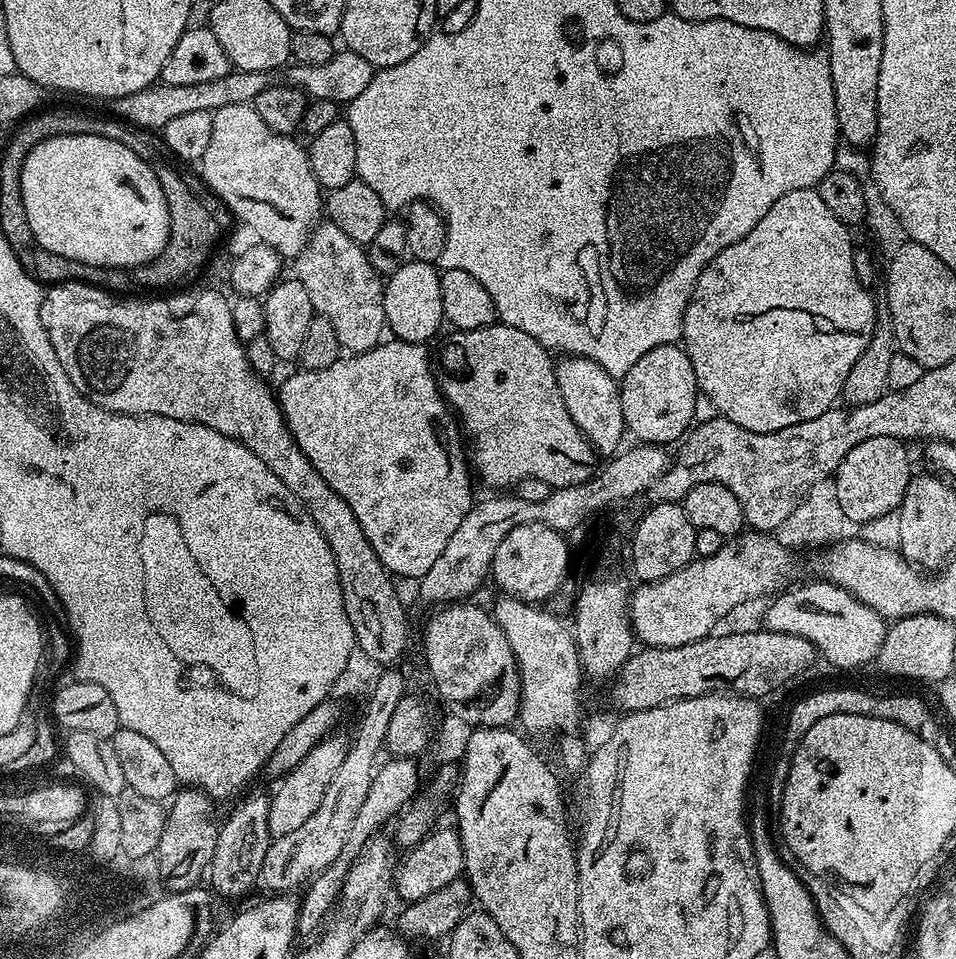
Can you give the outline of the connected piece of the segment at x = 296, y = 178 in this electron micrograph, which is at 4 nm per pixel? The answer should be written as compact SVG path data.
M252 104L222 106L212 113L214 131L210 134L210 147L198 161L204 180L220 195L220 200L249 228L257 232L263 243L271 246L284 258L295 258L308 244L313 228L322 220L326 196L320 183L314 178L314 170L308 161L307 151L292 141L291 135L270 130L256 113Z

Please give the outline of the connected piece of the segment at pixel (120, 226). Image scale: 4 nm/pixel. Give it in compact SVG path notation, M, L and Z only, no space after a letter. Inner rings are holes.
M62 134L39 140L32 160L26 161L20 189L33 241L62 258L103 268L137 268L151 264L164 252L170 234L170 214L156 168L114 138Z

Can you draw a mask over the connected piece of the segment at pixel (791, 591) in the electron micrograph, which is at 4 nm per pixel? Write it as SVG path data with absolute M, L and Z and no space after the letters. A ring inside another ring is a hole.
M816 578L813 584L804 584L801 588L795 586L779 593L771 601L768 613L764 616L763 627L770 632L785 632L798 638L806 638L816 646L817 653L825 656L836 668L860 668L863 664L872 664L884 641L886 621L874 609L866 606L858 598L854 598L846 589L836 584L830 584L823 578Z

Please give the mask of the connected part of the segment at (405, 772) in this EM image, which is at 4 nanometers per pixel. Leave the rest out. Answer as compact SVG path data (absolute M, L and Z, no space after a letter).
M388 758L385 764L383 761L375 769L375 776L369 793L366 794L366 800L363 802L362 808L358 811L358 816L354 819L353 825L351 825L350 834L346 838L342 852L338 854L338 858L334 860L331 866L307 882L302 892L304 893L304 897L299 897L298 903L300 909L298 910L296 930L301 937L308 935L308 937L311 937L329 919L328 911L332 907L332 911L337 907L344 879L350 870L350 866L358 858L358 854L362 854L362 850L370 842L370 838L381 835L383 828L380 827L387 820L389 822L395 821L400 813L412 803L417 793L421 791L420 768L416 763L417 761L412 758Z

